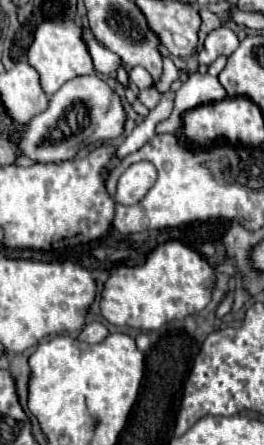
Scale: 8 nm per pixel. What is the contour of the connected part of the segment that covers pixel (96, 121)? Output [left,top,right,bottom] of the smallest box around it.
[17,75,125,163]

